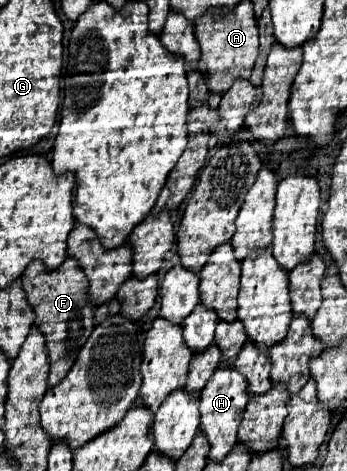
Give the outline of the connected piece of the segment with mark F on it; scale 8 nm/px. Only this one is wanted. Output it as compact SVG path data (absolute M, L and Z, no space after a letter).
M70 257L54 271L48 271L42 261L34 259L26 267L20 279L26 291L26 299L36 313L36 325L46 337L46 347L48 347L48 357L50 357L48 385L54 387L66 377L80 347L86 343L86 339L92 333L96 307L94 303L90 303L90 297L86 295L86 275L82 267L78 267L78 261Z

